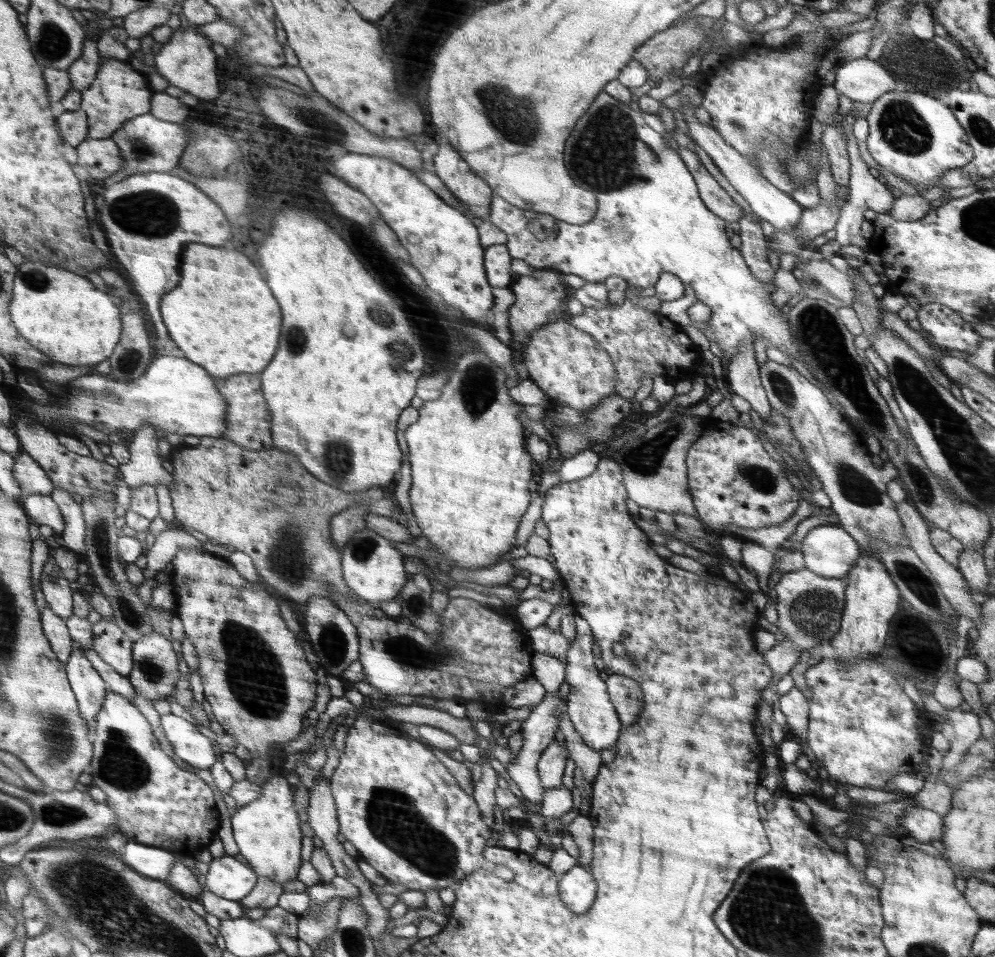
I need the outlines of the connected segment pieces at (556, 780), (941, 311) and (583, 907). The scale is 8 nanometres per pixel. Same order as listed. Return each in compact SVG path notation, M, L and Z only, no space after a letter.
M552 741L537 762L537 773L545 790L562 787L562 777L569 752L560 742Z
M940 303L921 306L917 311L920 334L930 345L946 350L971 352L978 349L979 335L971 322L964 322L959 313Z
M576 864L573 867L558 882L558 893L573 913L588 913L596 898L596 880L582 866Z

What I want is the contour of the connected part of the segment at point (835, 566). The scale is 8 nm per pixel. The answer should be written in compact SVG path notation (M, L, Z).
M838 524L813 528L803 538L799 550L804 555L806 569L828 578L844 578L860 557L856 539L846 529L838 528Z

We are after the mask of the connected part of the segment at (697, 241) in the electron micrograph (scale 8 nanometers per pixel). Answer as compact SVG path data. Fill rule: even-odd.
M602 92L589 108L590 114L582 116L582 122L578 122L578 130L574 130L572 140L566 142L566 162L570 162L570 174L578 178L577 185L583 188L586 186L586 191L594 190L593 193L598 194L597 213L592 221L582 225L557 221L556 240L548 244L536 240L534 234L526 230L526 224L534 218L533 211L522 210L494 194L490 222L506 234L505 245L509 255L513 259L524 260L535 269L554 270L564 275L576 274L587 282L605 281L608 276L621 276L634 289L656 285L664 273L675 274L694 290L698 301L710 307L711 317L704 322L708 329L702 333L708 341L719 345L726 360L734 361L746 342L754 346L754 340L762 337L769 342L770 348L781 350L801 361L801 346L795 340L788 315L784 317L782 311L772 303L771 294L777 290L774 281L761 282L752 269L748 270L749 265L744 264L741 252L728 244L728 236L724 234L726 222L702 202L697 181L684 159L664 144L658 132L644 124L643 112L636 112L636 108L632 110L630 103Z

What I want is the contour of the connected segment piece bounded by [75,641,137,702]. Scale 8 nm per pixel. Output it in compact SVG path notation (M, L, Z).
M80 642L75 643L75 648L80 647L85 655L94 663L94 666L100 671L100 674L104 677L104 680L107 682L108 688L110 691L117 692L118 694L126 695L126 698L129 698L134 702L137 697L137 690L131 681L130 676L124 676L117 671L117 668L114 668L111 664L108 664L103 658L102 655L94 648L86 648Z

